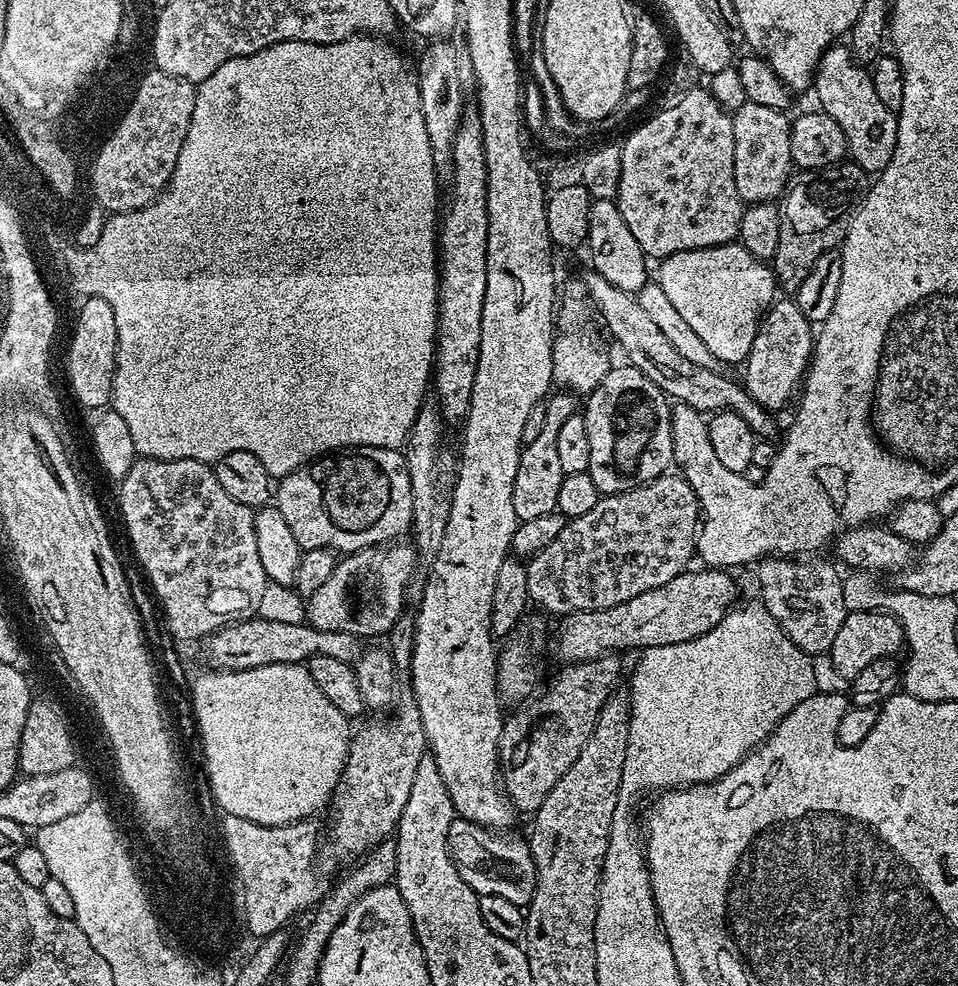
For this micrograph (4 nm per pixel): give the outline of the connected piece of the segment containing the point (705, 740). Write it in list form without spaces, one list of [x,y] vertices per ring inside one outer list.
[[[763,603],[748,604],[745,608],[733,607],[726,618],[718,626],[714,626],[706,634],[702,634],[693,640],[678,642],[670,646],[654,646],[643,649],[639,653],[640,661],[636,664],[636,673],[632,676],[632,718],[630,720],[630,734],[628,735],[628,749],[626,750],[626,762],[622,766],[622,786],[620,787],[621,797],[628,798],[635,792],[648,792],[651,788],[655,790],[680,790],[685,786],[693,784],[711,784],[720,779],[740,763],[745,756],[754,748],[759,748],[773,732],[777,724],[794,706],[798,706],[806,698],[816,695],[816,672],[812,669],[813,661],[807,652],[790,642],[788,635],[778,626],[774,617],[764,609]]]

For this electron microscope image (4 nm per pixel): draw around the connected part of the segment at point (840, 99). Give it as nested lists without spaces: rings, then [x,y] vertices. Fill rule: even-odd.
[[[833,46],[824,53],[814,73],[814,89],[816,88],[816,100],[819,111],[826,113],[842,130],[842,134],[848,143],[847,155],[851,163],[856,164],[861,173],[878,174],[886,166],[890,166],[890,158],[894,158],[894,146],[898,142],[898,122],[897,113],[885,106],[878,99],[878,94],[874,91],[872,73],[867,67],[857,64],[851,51],[847,47]]]

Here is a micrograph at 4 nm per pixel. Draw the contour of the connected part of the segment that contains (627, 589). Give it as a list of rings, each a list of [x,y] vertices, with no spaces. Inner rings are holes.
[[[679,474],[660,476],[657,480],[652,480],[649,484],[642,485],[641,488],[633,486],[626,492],[617,492],[614,496],[601,495],[598,506],[594,506],[594,510],[589,510],[587,514],[568,520],[560,533],[542,551],[537,552],[535,556],[527,561],[528,595],[535,603],[537,600],[546,611],[556,613],[560,615],[560,618],[573,612],[601,612],[624,602],[630,602],[632,598],[638,598],[640,594],[646,594],[648,590],[654,590],[658,586],[666,586],[666,582],[673,580],[679,572],[685,571],[691,565],[688,563],[694,560],[698,525],[701,520],[700,503],[696,501],[694,490],[690,487],[688,481]]]

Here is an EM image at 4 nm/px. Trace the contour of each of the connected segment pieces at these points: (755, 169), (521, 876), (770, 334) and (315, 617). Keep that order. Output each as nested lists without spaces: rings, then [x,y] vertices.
[[[750,103],[731,113],[731,117],[734,126],[734,182],[741,200],[745,205],[766,204],[783,197],[790,184],[788,175],[794,172],[789,117],[770,106]]]
[[[459,818],[452,821],[450,826],[450,834],[448,835],[448,849],[452,851],[452,861],[456,864],[458,874],[462,874],[462,878],[468,883],[468,885],[476,891],[480,896],[501,896],[502,898],[510,898],[510,902],[519,904],[521,906],[531,905],[532,896],[536,893],[536,862],[532,857],[532,849],[527,843],[524,844],[520,840],[515,840],[514,837],[508,836],[512,834],[501,834],[499,831],[483,828],[481,824],[475,824],[469,820],[461,820]]]
[[[780,299],[769,307],[757,324],[756,337],[742,370],[742,383],[750,398],[760,408],[769,410],[782,407],[791,398],[792,391],[794,396],[798,381],[805,375],[814,351],[814,325],[804,317],[802,310],[798,310],[795,299]]]
[[[404,543],[347,553],[325,585],[307,597],[307,623],[318,630],[349,632],[357,638],[380,636],[390,631],[404,612],[404,595],[408,592],[412,571],[418,568],[416,548],[411,543]]]

